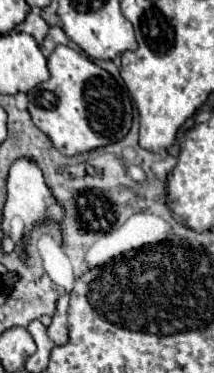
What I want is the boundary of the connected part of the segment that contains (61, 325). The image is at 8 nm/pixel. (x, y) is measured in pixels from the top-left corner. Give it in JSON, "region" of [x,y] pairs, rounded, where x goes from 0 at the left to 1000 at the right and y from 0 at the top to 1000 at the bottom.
{"region":[[[322,786],[285,791],[266,807],[266,834],[248,845],[248,866],[229,871],[229,903],[248,909],[257,925],[304,925],[322,909],[322,882],[313,882],[313,828],[322,828]]]}

